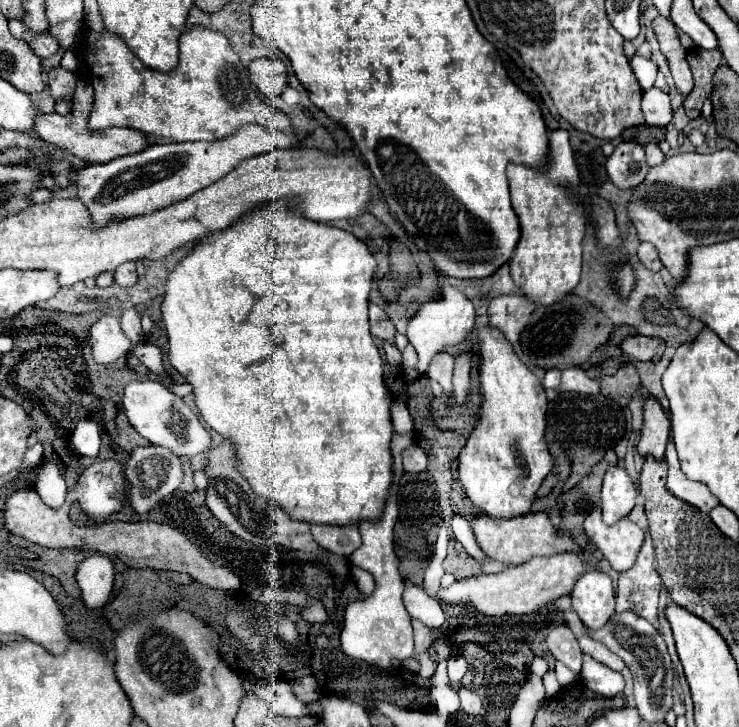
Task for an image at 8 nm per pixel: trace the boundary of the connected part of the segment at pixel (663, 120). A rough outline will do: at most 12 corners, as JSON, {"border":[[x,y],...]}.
{"border":[[660,88],[644,92],[642,112],[648,126],[672,120],[670,96]]}

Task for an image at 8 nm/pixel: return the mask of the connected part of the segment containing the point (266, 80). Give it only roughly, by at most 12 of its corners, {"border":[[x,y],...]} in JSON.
{"border":[[252,60],[252,84],[268,98],[286,86],[280,60]]}

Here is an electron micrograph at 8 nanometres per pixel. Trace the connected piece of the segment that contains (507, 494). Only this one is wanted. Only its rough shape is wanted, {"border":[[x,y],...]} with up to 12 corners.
{"border":[[478,330],[480,422],[460,454],[468,498],[528,514],[554,468],[546,394],[512,344]]}

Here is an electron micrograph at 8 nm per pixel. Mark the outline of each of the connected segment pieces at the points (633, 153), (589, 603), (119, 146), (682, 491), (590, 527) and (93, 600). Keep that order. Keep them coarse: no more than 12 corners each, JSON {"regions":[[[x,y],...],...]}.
{"regions":[[[620,142],[606,162],[620,190],[636,188],[648,174],[644,146]],[[590,570],[572,588],[572,608],[590,630],[614,614],[608,574]],[[78,76],[66,116],[36,118],[36,134],[90,162],[148,148],[132,128],[90,130],[90,80]],[[668,442],[666,488],[700,512],[718,506],[702,482],[680,470],[674,442]],[[594,508],[584,530],[614,570],[634,566],[644,530],[628,518],[608,526]],[[100,554],[78,566],[78,584],[88,610],[106,604],[112,562]]]}

